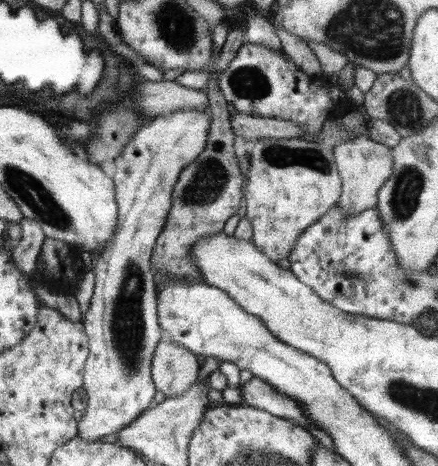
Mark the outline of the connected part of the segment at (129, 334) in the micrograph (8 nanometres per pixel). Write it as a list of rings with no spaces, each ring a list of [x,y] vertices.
[[[184,109],[171,112],[170,116],[158,116],[148,126],[139,128],[115,158],[115,172],[111,180],[115,185],[118,205],[117,225],[114,236],[93,259],[95,287],[83,324],[89,340],[89,355],[85,362],[82,386],[87,394],[87,407],[82,419],[77,422],[77,435],[82,440],[99,441],[106,434],[120,432],[136,420],[154,399],[157,388],[151,377],[151,364],[163,332],[158,323],[157,288],[151,270],[151,256],[171,209],[174,185],[182,170],[204,152],[210,123],[209,110]]]

